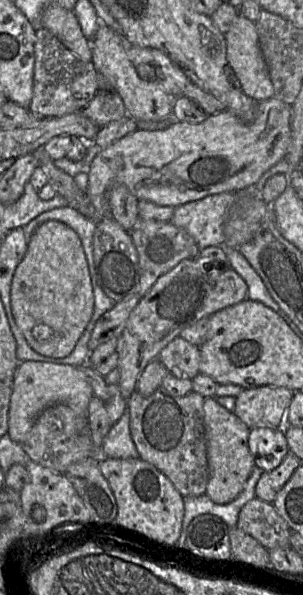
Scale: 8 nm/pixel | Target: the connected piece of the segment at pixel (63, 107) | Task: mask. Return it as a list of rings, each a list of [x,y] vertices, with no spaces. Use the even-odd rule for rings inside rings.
[[[46,28],[36,30],[34,51],[33,95],[30,111],[42,119],[81,111],[98,91],[98,72],[92,61],[81,60]]]

